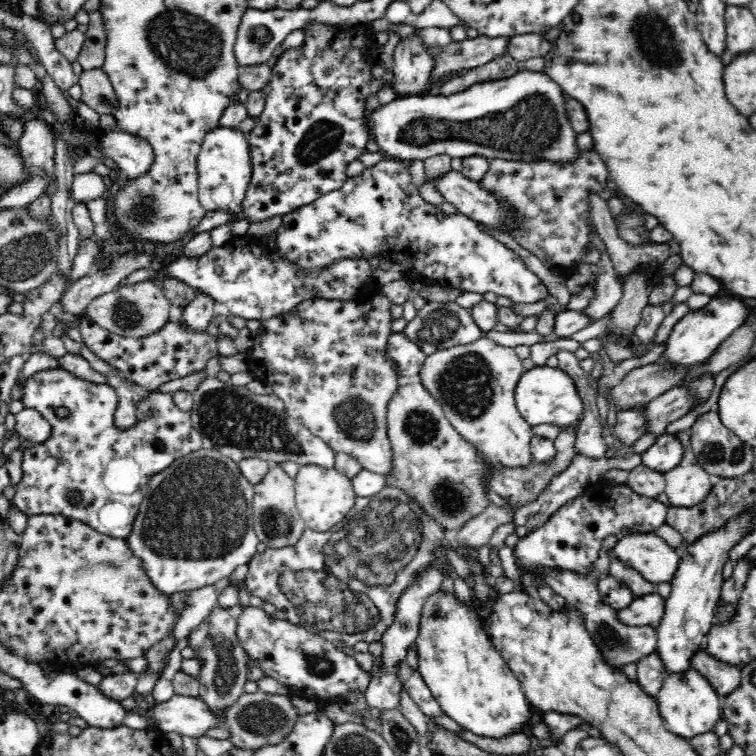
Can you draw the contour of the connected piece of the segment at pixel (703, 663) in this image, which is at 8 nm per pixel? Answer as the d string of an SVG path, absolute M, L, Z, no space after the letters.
M704 646L694 652L694 656L690 658L690 667L700 671L713 684L719 696L730 694L740 682L739 669L721 662L711 652L706 651Z

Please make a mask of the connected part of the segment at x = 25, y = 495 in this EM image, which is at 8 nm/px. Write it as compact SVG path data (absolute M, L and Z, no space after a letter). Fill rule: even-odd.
M61 366L45 368L32 374L22 385L20 402L23 409L38 412L53 429L51 438L44 445L32 445L20 456L22 476L17 482L12 502L18 511L28 517L61 515L78 520L103 535L126 539L134 529L150 479L172 465L174 460L203 448L200 433L194 429L191 413L178 409L172 392L150 391L148 396L140 399L137 408L139 422L126 431L118 430L114 423L114 414L119 404L116 390L107 383L96 384L92 380L77 378ZM59 408L68 411L64 418L58 416ZM70 494L77 494L79 500L74 501Z

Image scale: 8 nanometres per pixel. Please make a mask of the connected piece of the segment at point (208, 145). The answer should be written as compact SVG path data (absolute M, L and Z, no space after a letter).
M217 126L205 134L197 158L198 196L208 210L242 210L242 201L252 178L250 147L247 135L234 127Z

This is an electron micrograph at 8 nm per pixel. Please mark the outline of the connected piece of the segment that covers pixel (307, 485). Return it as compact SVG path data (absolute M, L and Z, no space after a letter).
M314 464L301 466L293 481L295 482L295 503L300 517L306 527L315 532L331 530L351 512L358 498L351 478L332 467L319 467Z

